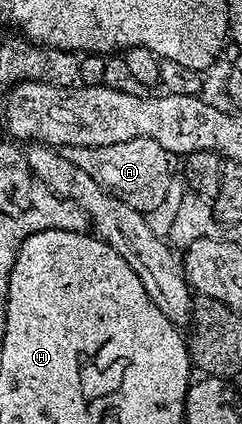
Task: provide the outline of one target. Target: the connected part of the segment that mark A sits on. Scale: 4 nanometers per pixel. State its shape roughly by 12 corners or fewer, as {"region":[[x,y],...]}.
{"region":[[154,139],[67,147],[65,159],[145,215],[174,184]]}

